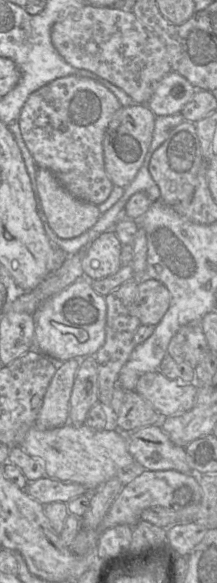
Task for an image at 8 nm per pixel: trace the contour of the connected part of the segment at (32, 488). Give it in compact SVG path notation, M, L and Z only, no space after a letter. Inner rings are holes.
M47 476L29 482L24 490L44 506L52 502L68 503L81 495L91 494L81 484L64 482Z

